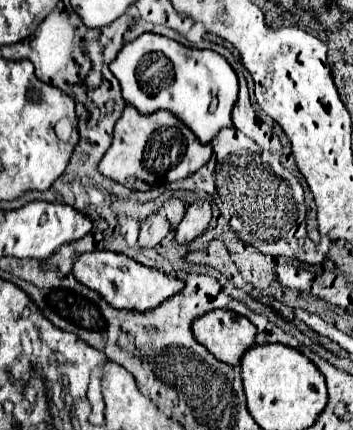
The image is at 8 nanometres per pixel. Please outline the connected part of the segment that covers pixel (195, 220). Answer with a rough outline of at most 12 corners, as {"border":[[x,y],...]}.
{"border":[[208,200],[190,204],[176,228],[176,242],[188,244],[206,230]]}

